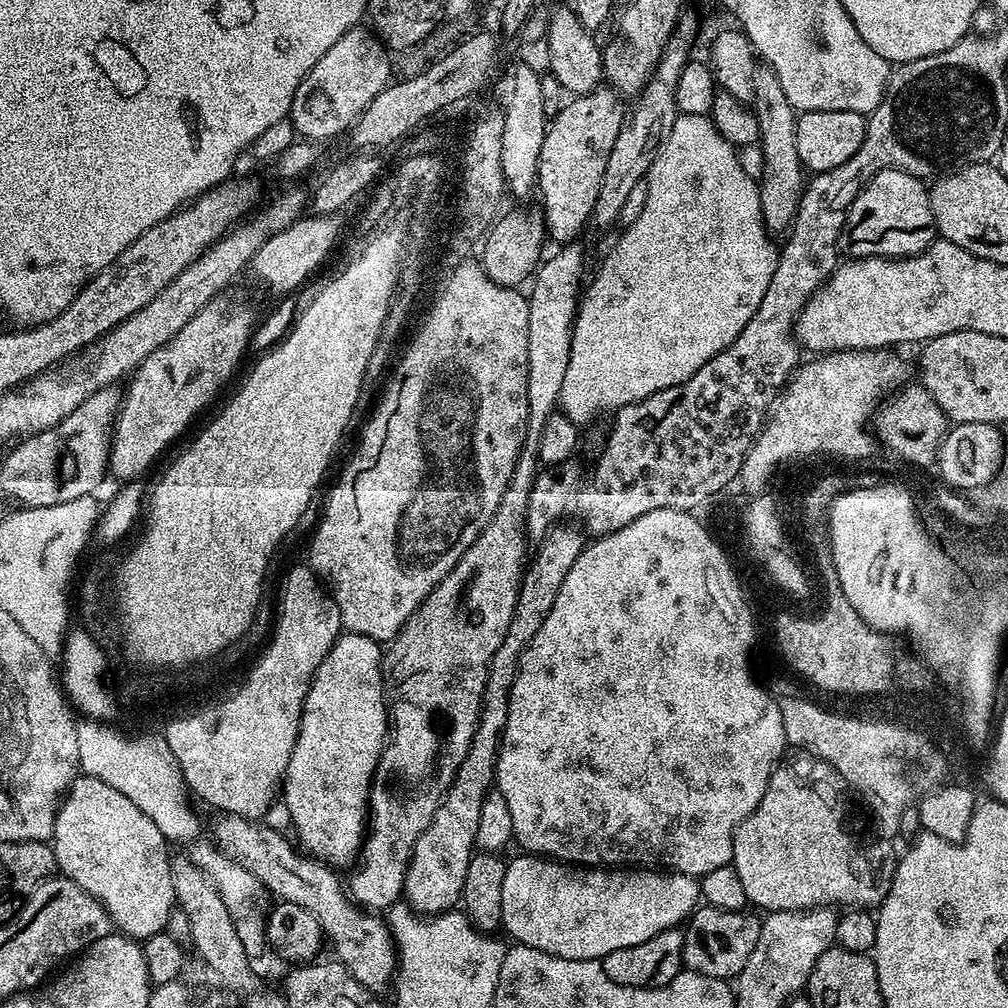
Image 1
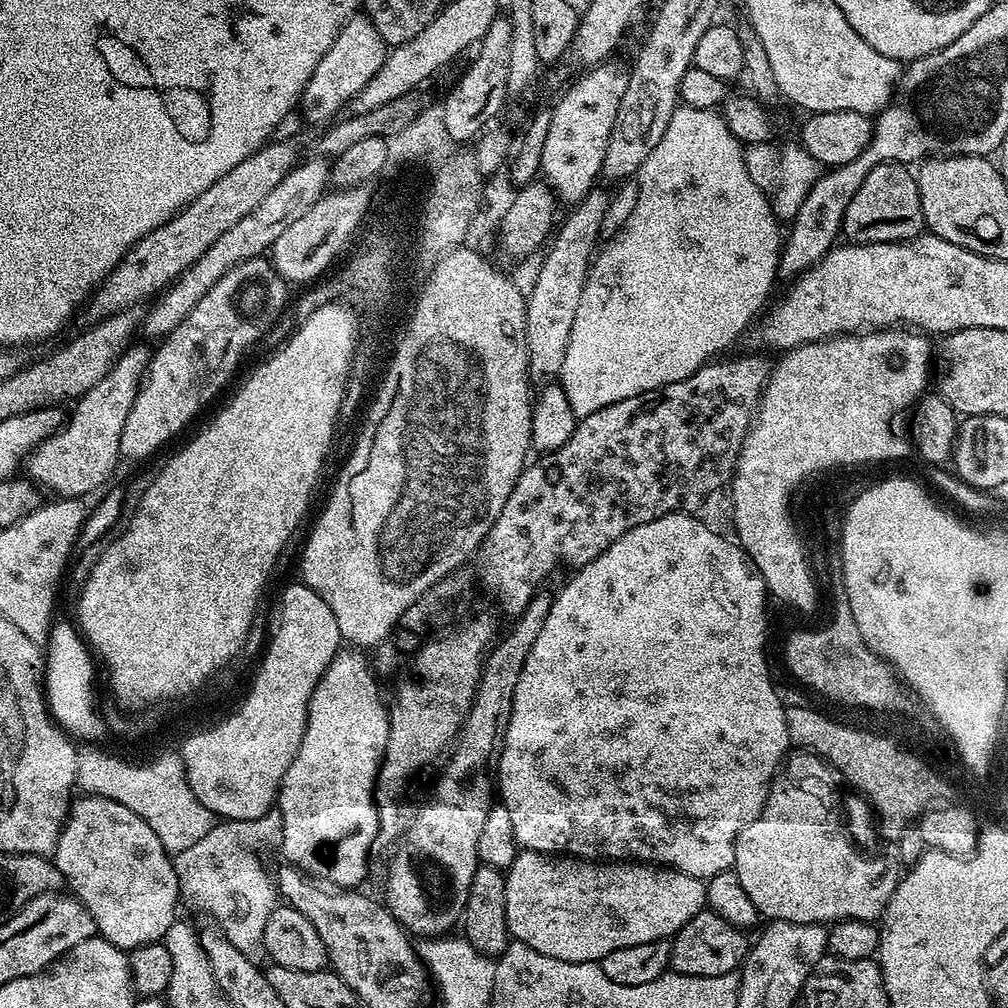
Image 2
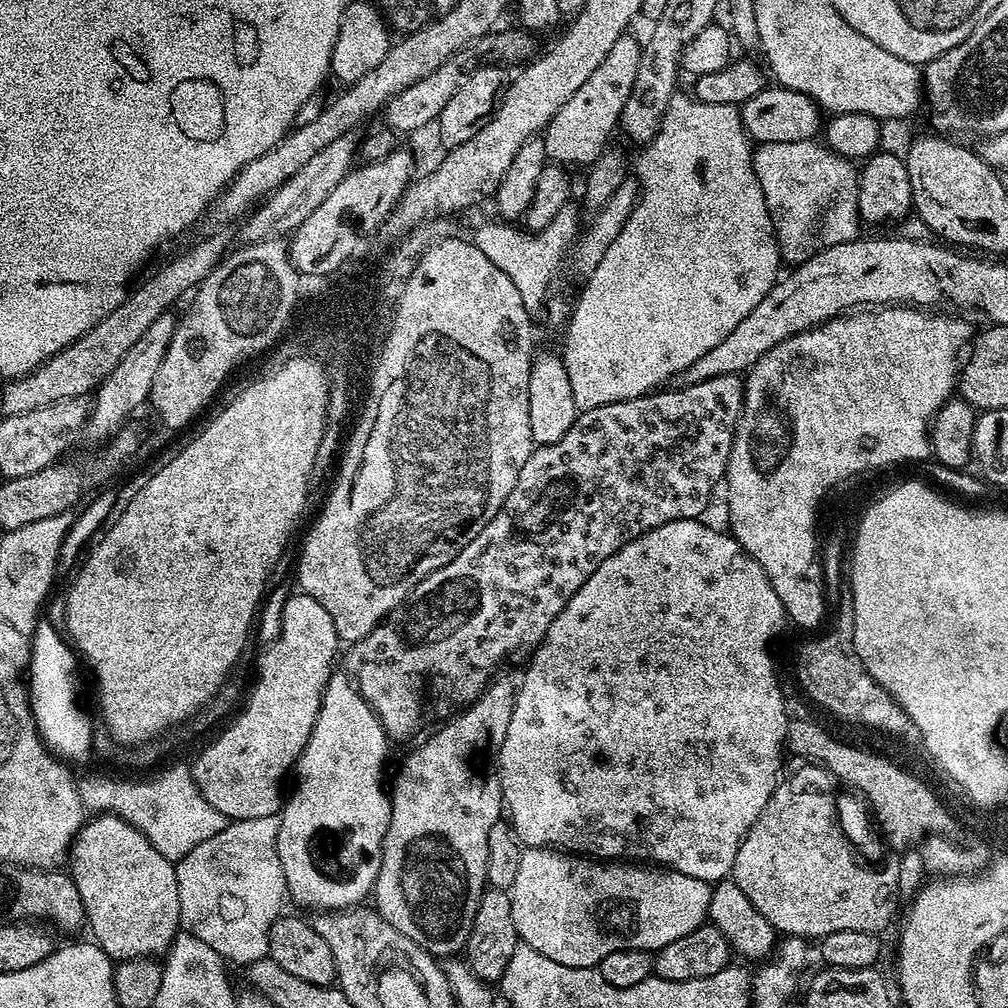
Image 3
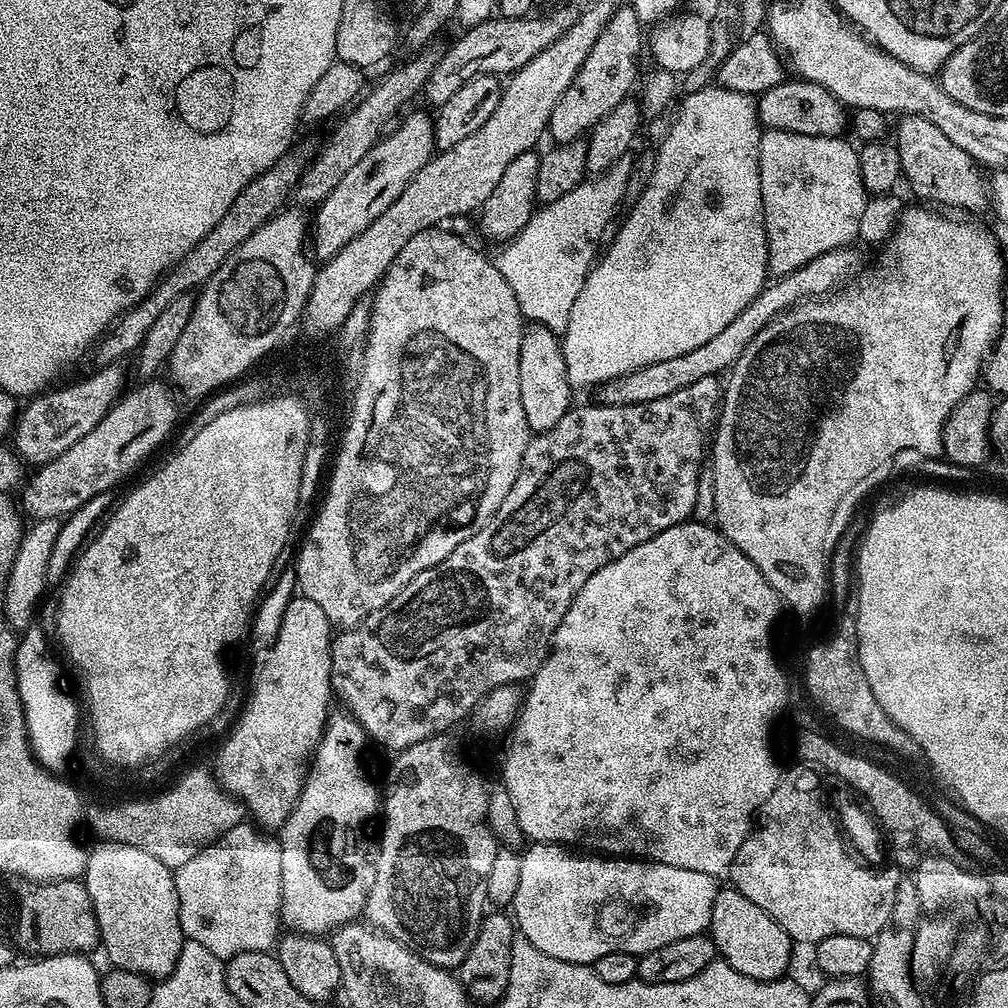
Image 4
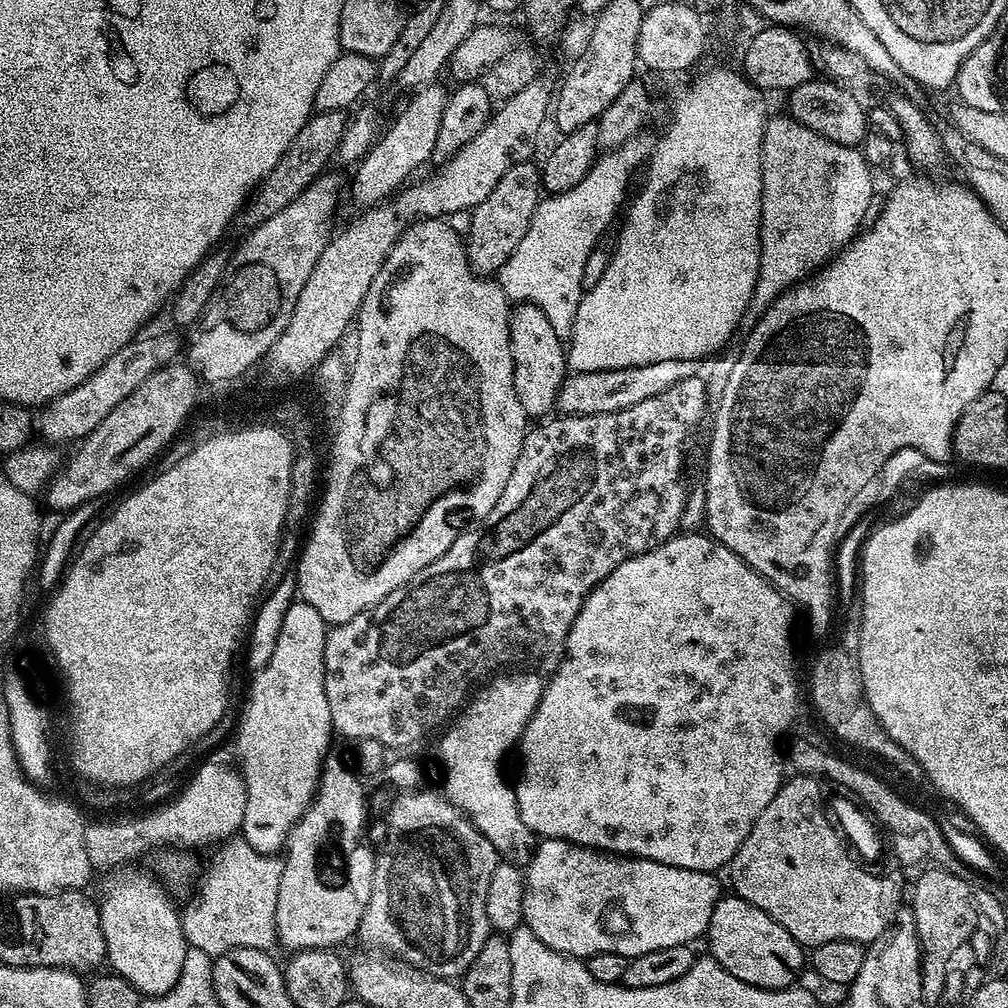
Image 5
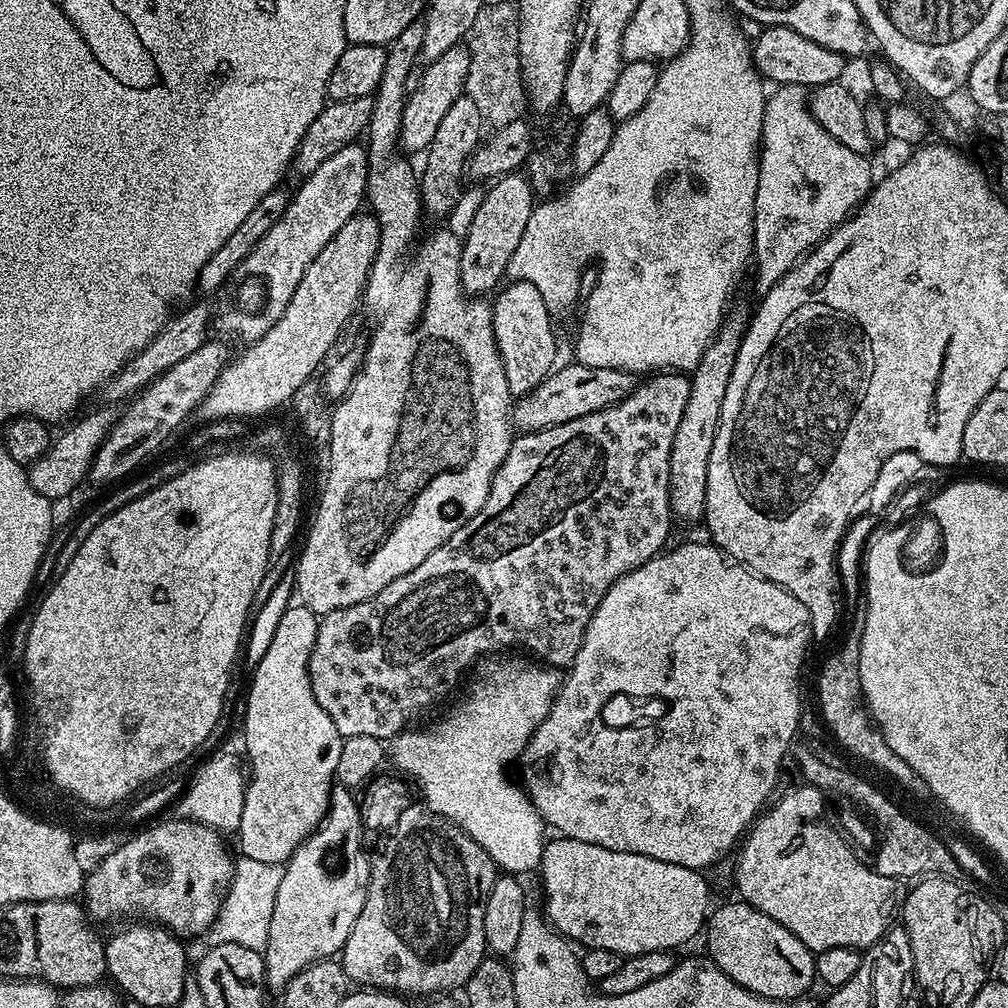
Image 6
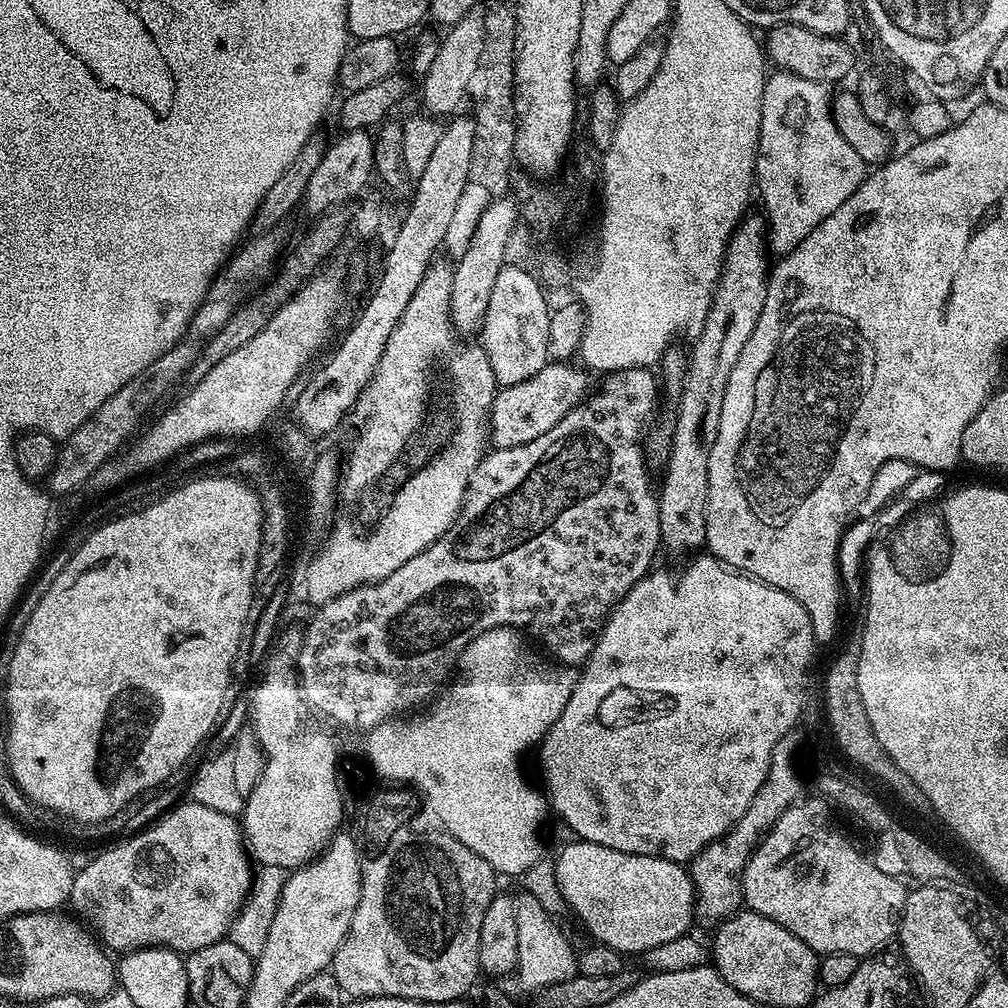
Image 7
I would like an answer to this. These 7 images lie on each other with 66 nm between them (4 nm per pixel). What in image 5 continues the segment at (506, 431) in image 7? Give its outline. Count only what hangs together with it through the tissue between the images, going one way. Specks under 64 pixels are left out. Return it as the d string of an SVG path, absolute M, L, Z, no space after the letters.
M694 360L650 362L646 366L572 372L564 377L564 384L556 396L555 407L561 408L559 411L565 416L610 414L618 410L626 410L638 402L646 402L646 398L654 398L654 394L662 394L662 390L670 390L670 386L682 382L682 378L690 378L697 375L697 372L698 364Z

